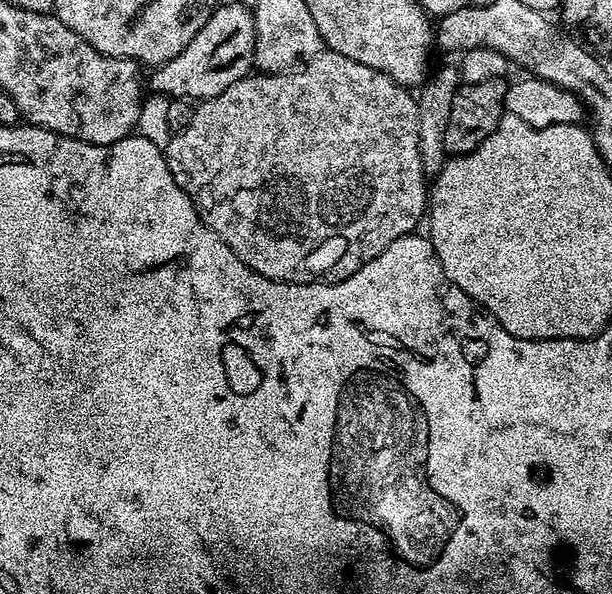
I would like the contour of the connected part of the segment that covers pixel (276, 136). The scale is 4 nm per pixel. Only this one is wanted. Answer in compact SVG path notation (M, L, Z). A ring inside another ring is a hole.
M326 49L316 58L309 59L300 68L293 68L288 72L279 74L250 72L246 78L235 80L231 88L219 92L219 96L204 99L194 109L188 124L172 135L163 153L171 176L176 180L178 186L192 198L205 225L210 226L221 237L221 241L228 244L231 252L235 252L235 256L243 264L252 268L254 274L262 274L264 278L273 278L277 282L283 282L283 276L293 274L291 270L291 222L317 220L319 210L339 208L351 216L365 216L367 220L375 220L375 238L379 238L379 246L387 249L392 242L399 240L404 234L414 233L420 222L422 225L427 214L427 175L421 166L419 156L416 97L406 87L390 80L383 72L375 68L367 68L367 64L359 64L359 60L336 54L331 49Z

